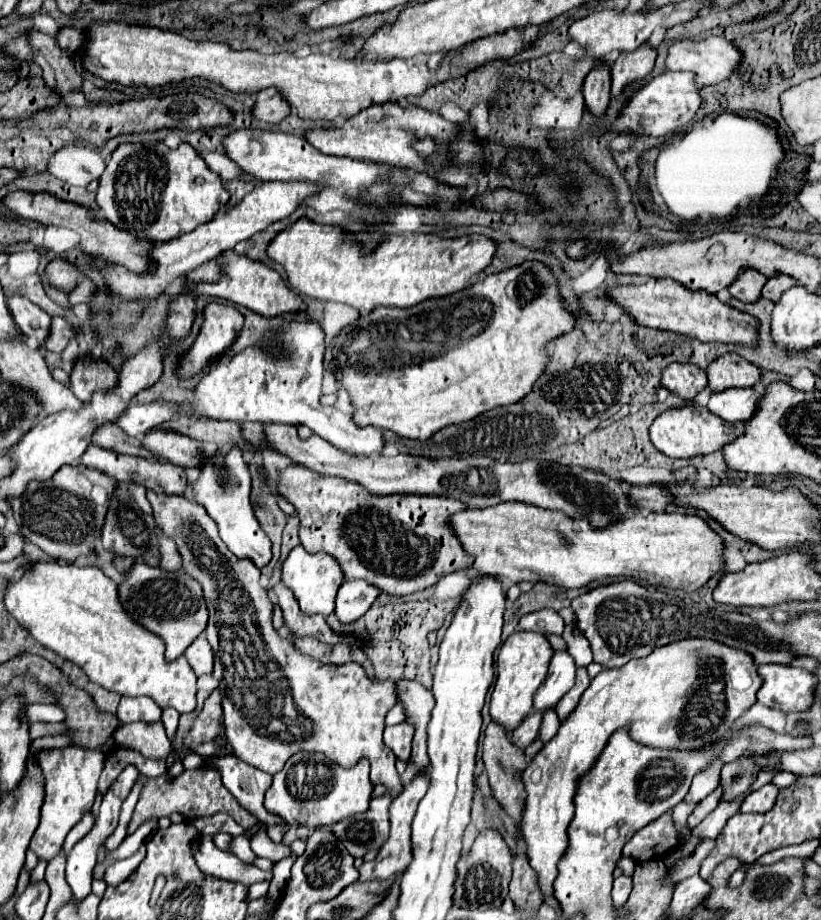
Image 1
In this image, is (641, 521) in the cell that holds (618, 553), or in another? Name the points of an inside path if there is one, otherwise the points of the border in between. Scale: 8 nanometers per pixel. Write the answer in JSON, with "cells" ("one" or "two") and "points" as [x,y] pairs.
{"cells":"one","points":[[625,535]]}

